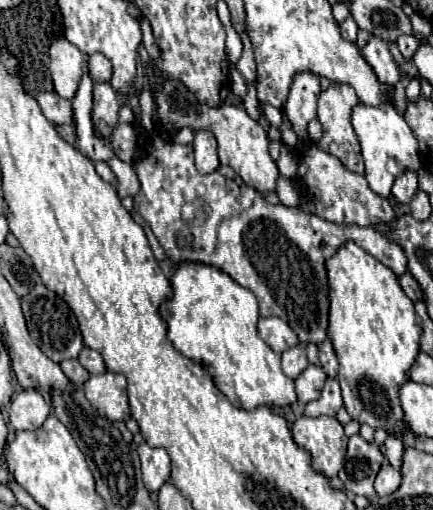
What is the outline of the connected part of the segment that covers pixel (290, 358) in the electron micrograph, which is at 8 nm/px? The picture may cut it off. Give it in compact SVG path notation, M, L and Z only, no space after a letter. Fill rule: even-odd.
M295 346L295 348L289 348L281 354L283 358L283 372L289 376L289 378L297 378L305 368L307 368L307 354L303 350L303 346Z

